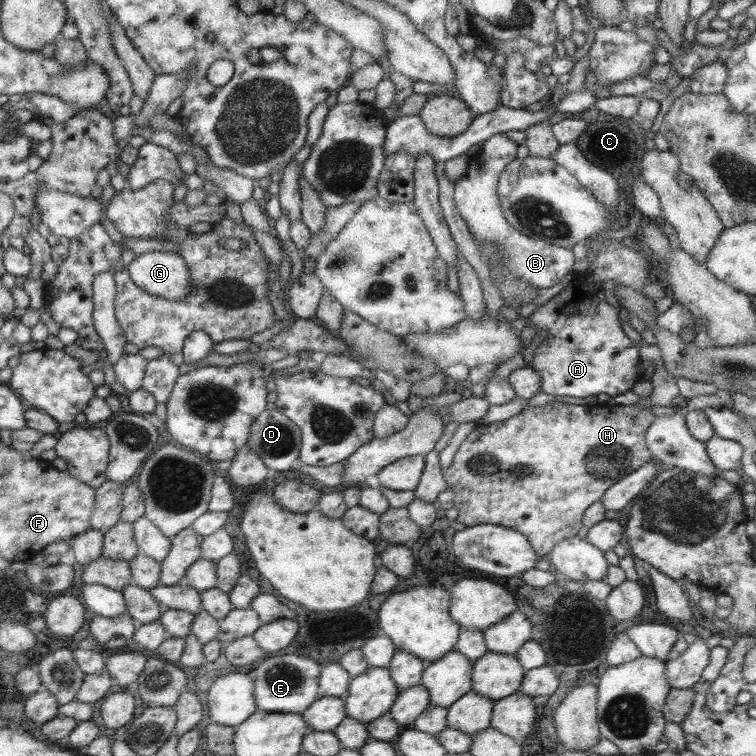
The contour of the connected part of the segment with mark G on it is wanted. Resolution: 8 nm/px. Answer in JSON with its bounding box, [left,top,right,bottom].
[123,252,190,301]

